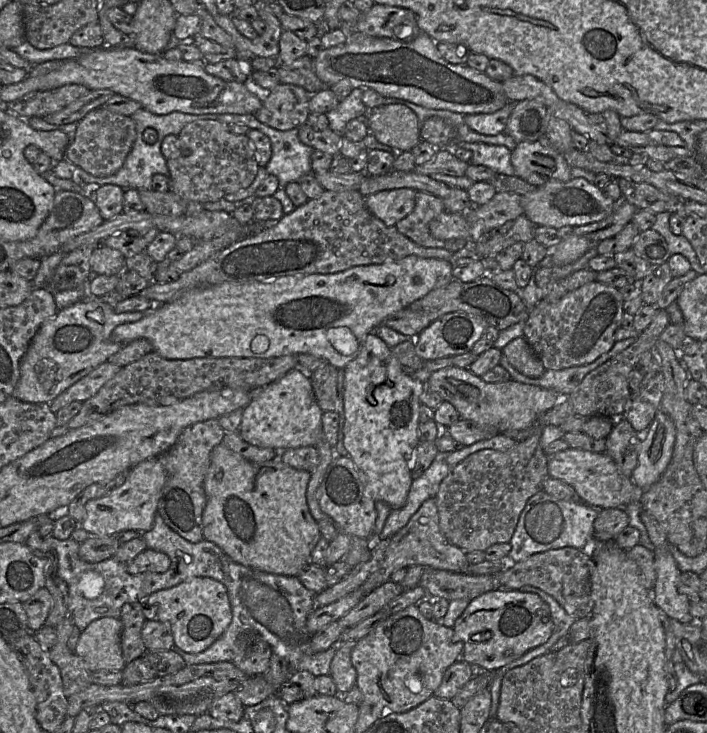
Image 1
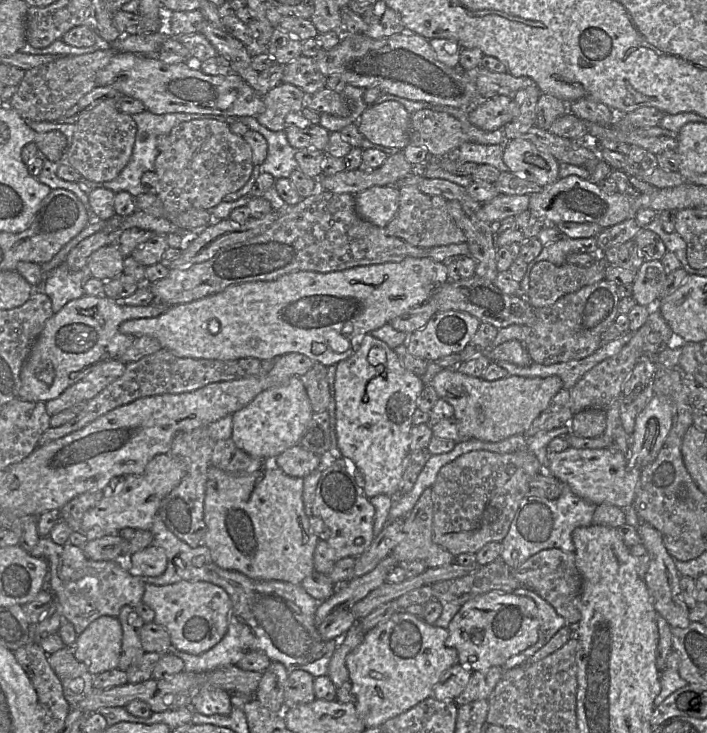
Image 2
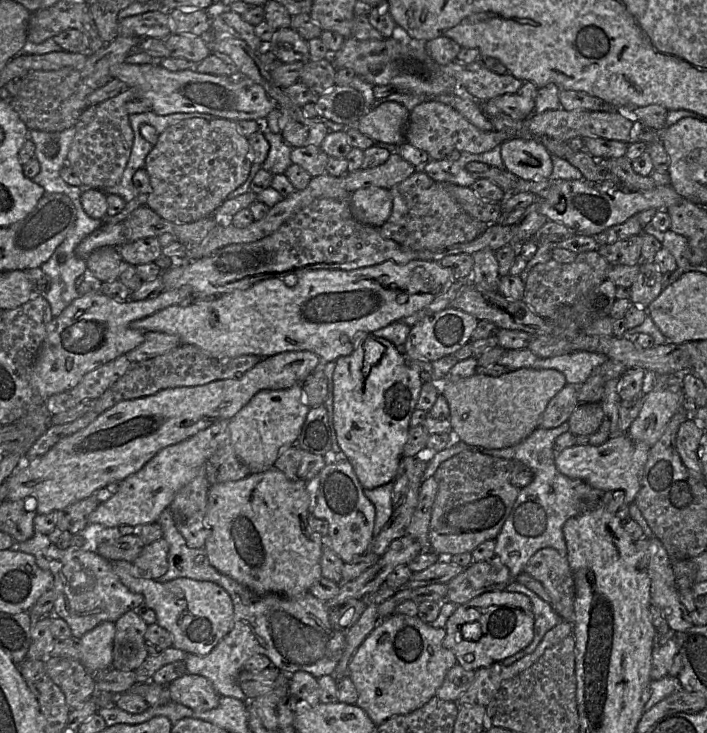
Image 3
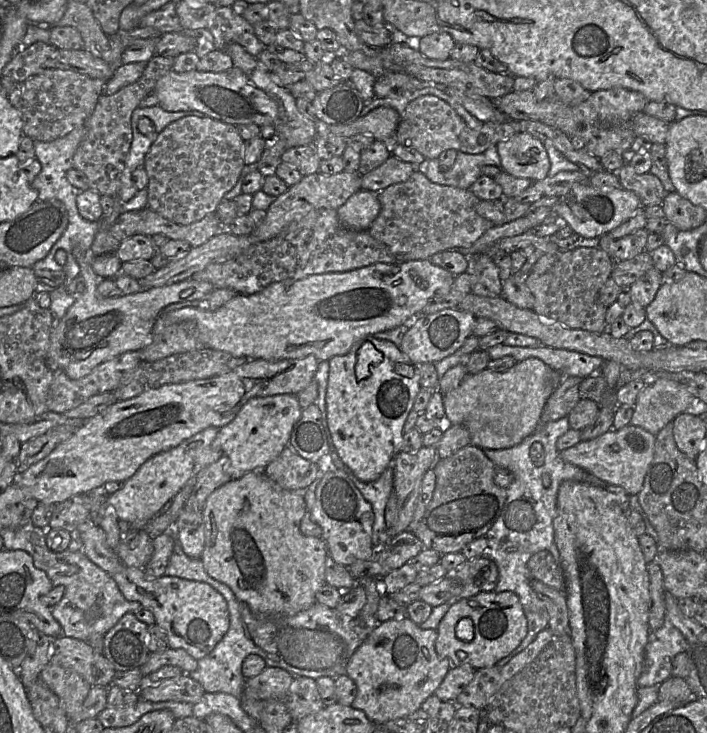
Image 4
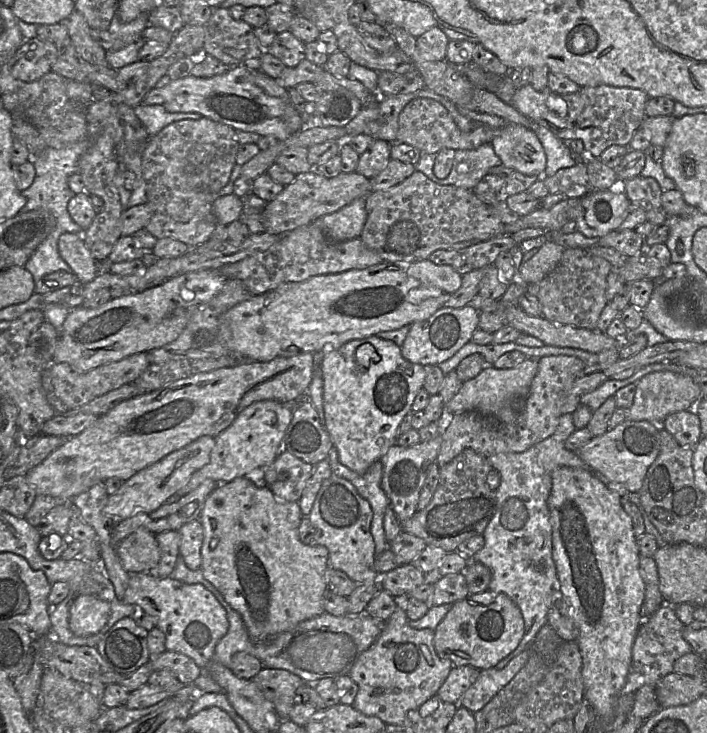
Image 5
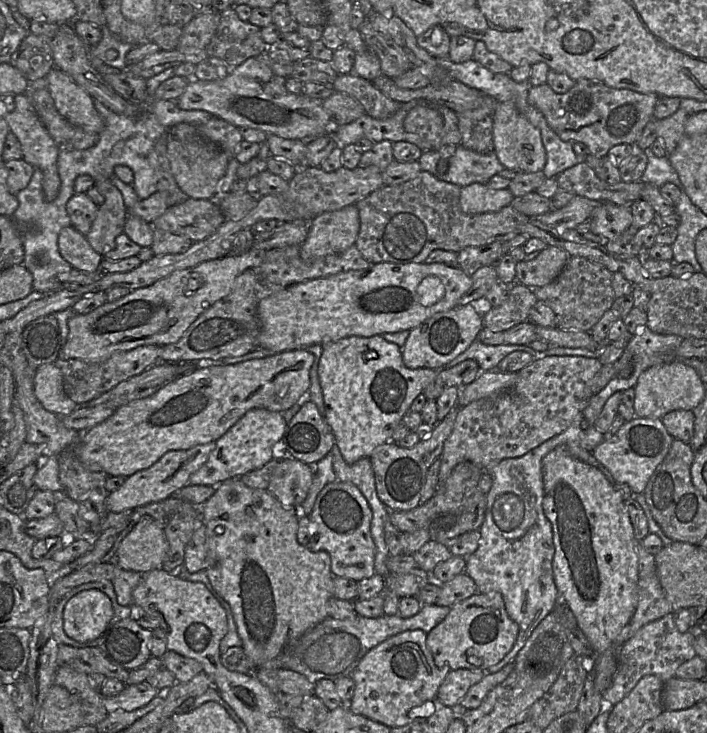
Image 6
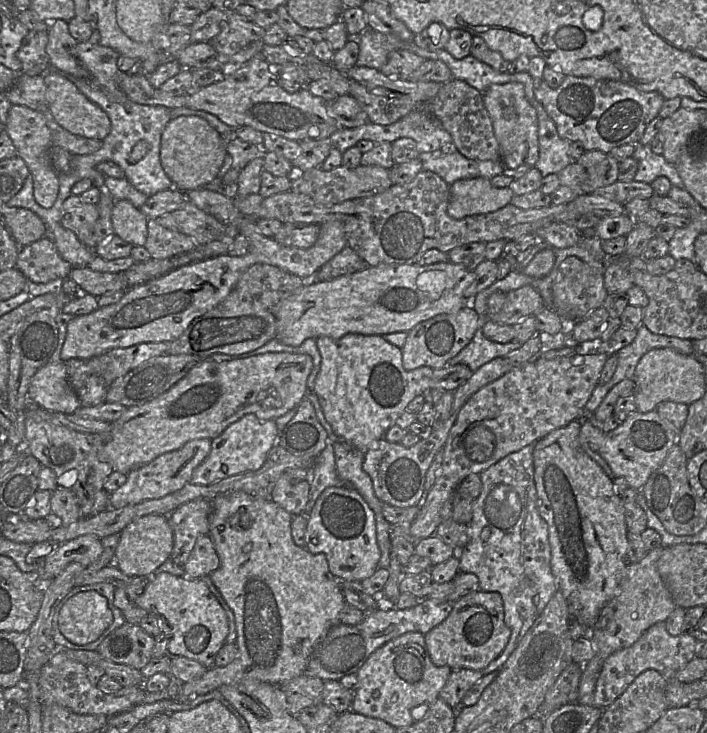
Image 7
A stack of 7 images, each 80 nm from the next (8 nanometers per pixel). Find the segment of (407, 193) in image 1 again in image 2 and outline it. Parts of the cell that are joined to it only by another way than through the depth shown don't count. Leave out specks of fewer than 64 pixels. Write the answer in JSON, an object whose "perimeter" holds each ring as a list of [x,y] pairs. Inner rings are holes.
{"perimeter":[[[395,185],[373,186],[355,195],[356,211],[364,220],[385,228],[398,211],[399,197]]]}

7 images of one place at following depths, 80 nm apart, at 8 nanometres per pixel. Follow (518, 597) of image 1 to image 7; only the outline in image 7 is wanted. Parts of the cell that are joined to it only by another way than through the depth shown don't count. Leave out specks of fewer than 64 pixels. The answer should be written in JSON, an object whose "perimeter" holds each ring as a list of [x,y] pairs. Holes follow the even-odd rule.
{"perimeter":[[[478,590],[457,600],[449,616],[426,633],[424,638],[429,657],[435,666],[482,671],[503,652],[510,635],[511,630],[504,622],[501,595]]]}

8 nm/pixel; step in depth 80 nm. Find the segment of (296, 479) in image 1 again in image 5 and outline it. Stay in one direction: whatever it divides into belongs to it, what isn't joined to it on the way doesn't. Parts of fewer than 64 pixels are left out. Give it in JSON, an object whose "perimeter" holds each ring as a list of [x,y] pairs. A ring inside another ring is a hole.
{"perimeter":[[[259,474],[242,476],[230,482],[219,483],[212,493],[206,498],[199,520],[204,529],[204,540],[201,547],[203,576],[223,595],[226,602],[236,610],[243,618],[250,637],[257,642],[289,631],[299,623],[314,618],[325,612],[324,593],[327,588],[326,572],[329,568],[329,551],[322,545],[306,545],[299,538],[299,526],[303,514],[299,502],[287,502],[278,499],[268,486],[261,482]]]}

